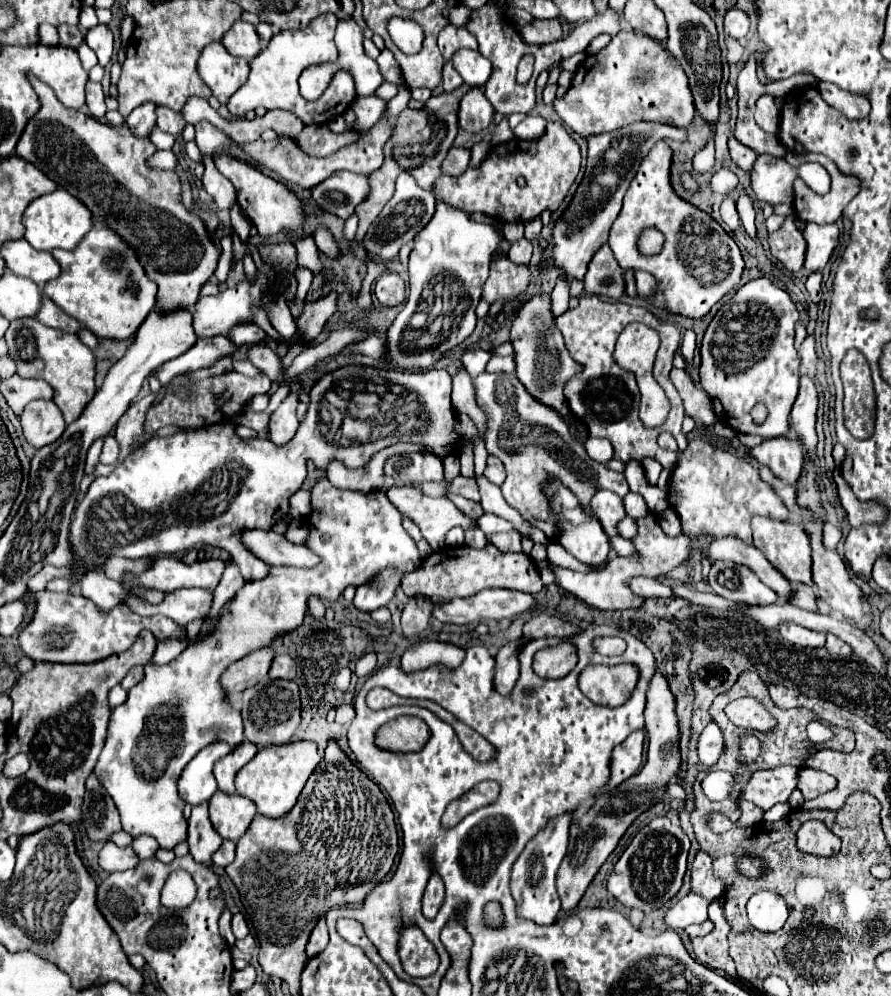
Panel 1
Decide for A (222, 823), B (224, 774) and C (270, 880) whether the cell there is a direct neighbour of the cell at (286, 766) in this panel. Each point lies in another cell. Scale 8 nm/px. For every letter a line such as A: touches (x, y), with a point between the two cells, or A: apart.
A: touches (250, 799)
B: touches (242, 769)
C: touches (297, 797)

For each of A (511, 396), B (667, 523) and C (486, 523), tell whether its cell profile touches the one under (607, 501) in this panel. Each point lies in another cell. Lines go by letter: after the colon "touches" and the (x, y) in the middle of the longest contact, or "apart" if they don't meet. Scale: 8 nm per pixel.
A: touches (595, 494)
B: apart
C: apart

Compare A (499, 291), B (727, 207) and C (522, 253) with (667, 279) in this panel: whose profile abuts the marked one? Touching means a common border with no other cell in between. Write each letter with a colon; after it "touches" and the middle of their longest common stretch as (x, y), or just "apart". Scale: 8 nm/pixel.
A: apart
B: touches (726, 228)
C: apart

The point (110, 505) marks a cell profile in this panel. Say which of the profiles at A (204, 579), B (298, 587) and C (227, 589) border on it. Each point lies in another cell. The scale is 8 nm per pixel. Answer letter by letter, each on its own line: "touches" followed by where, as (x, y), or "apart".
A: touches (166, 554)
B: touches (260, 578)
C: touches (239, 570)

